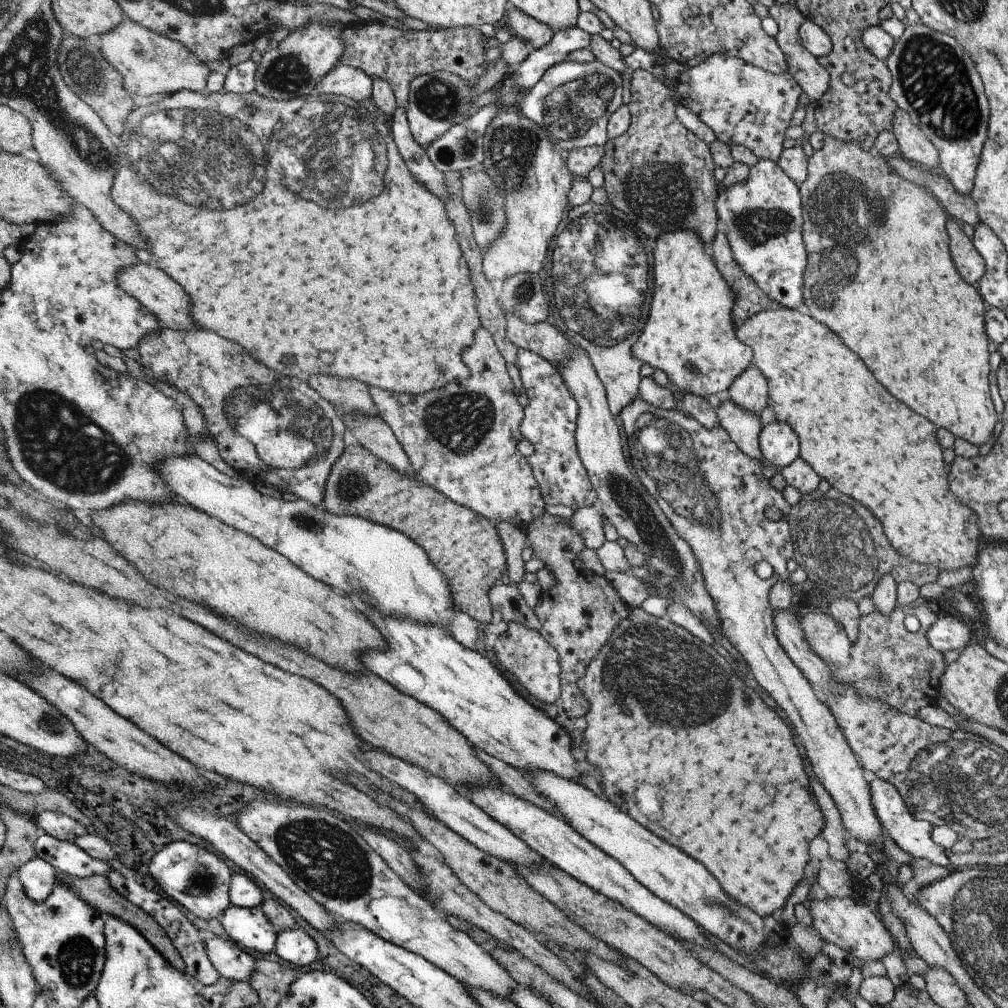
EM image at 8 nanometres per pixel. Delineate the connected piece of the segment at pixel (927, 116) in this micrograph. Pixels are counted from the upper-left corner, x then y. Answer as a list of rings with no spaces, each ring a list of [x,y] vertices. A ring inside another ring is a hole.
[[[908,23],[905,24],[902,36],[895,41],[890,56],[884,61],[891,72],[889,97],[896,106],[902,107],[910,115],[926,138],[938,149],[938,170],[950,179],[958,192],[968,195],[972,190],[975,170],[987,139],[990,112],[985,86],[973,58],[954,37],[935,31],[924,23]]]

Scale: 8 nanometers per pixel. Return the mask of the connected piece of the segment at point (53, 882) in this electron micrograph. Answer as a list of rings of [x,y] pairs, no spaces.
[[[38,856],[25,862],[17,870],[26,896],[36,902],[42,902],[48,898],[57,885],[58,874],[58,870],[52,864]]]

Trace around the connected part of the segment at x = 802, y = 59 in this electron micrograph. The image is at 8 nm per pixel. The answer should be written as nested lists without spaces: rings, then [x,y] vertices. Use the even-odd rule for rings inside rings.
[[[775,2],[769,8],[769,16],[772,16],[779,26],[779,31],[775,39],[784,53],[788,72],[796,79],[803,92],[808,94],[812,101],[816,102],[828,90],[831,78],[830,73],[824,68],[823,64],[818,62],[817,57],[809,50],[806,50],[799,37],[799,28],[806,19],[805,14],[801,13],[798,7],[792,3],[778,4]]]

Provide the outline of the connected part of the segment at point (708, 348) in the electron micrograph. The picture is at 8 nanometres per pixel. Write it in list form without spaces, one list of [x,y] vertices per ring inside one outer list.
[[[676,229],[663,232],[653,250],[653,274],[651,276],[651,300],[649,314],[633,353],[643,364],[662,369],[679,390],[706,398],[710,394],[728,390],[734,379],[746,370],[753,359],[753,350],[735,333],[733,306],[735,294],[720,274],[710,247],[705,245],[694,229]]]

